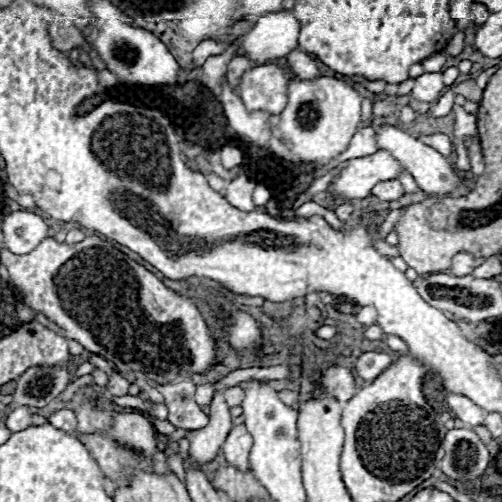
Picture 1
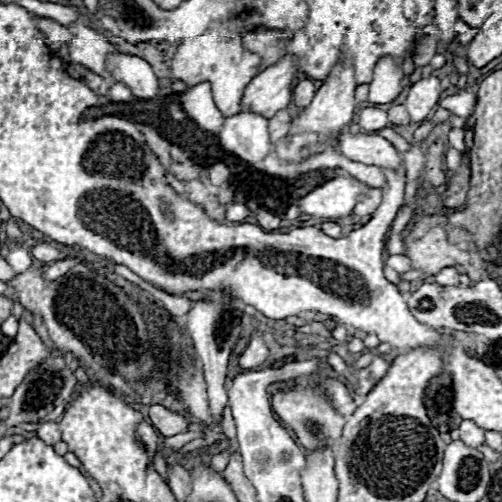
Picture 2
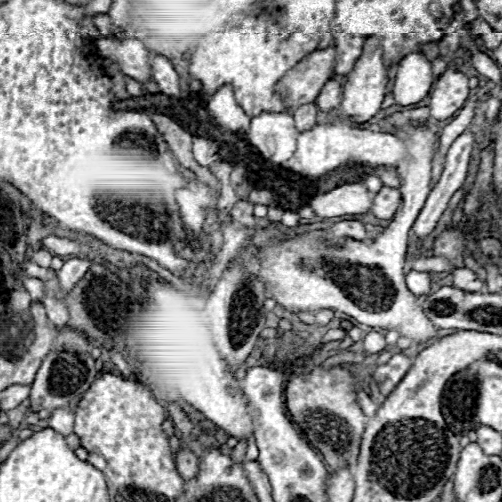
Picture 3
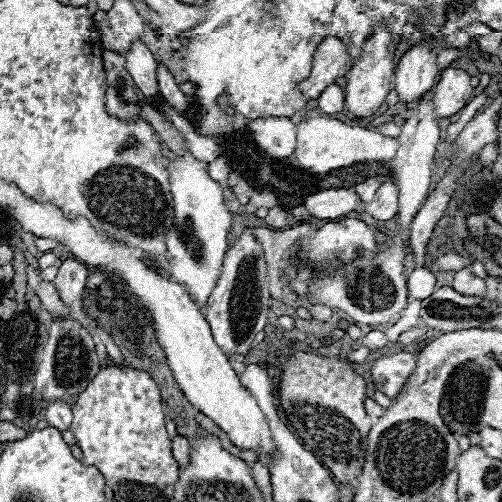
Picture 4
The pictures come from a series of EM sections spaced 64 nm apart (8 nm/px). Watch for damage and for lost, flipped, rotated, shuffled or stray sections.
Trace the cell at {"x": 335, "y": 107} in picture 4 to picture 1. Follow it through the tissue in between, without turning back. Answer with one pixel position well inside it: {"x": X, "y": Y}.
{"x": 299, "y": 62}

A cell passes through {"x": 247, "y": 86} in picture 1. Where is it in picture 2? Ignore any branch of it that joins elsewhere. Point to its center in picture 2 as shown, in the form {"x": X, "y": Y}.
{"x": 271, "y": 91}

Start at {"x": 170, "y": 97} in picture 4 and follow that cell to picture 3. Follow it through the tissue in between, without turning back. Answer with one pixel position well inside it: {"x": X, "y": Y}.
{"x": 165, "y": 75}

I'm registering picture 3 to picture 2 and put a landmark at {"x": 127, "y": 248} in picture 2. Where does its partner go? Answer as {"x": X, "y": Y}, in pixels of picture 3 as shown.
{"x": 147, "y": 243}

